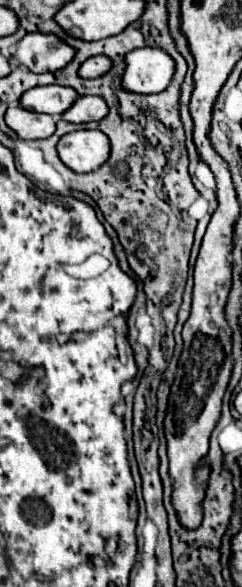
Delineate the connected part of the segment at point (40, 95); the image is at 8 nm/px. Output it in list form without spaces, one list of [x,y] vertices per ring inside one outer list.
[[[44,85],[44,87],[34,87],[26,91],[20,99],[20,105],[36,113],[48,113],[52,117],[58,117],[64,111],[68,111],[76,99],[78,99],[78,93],[72,87]]]

